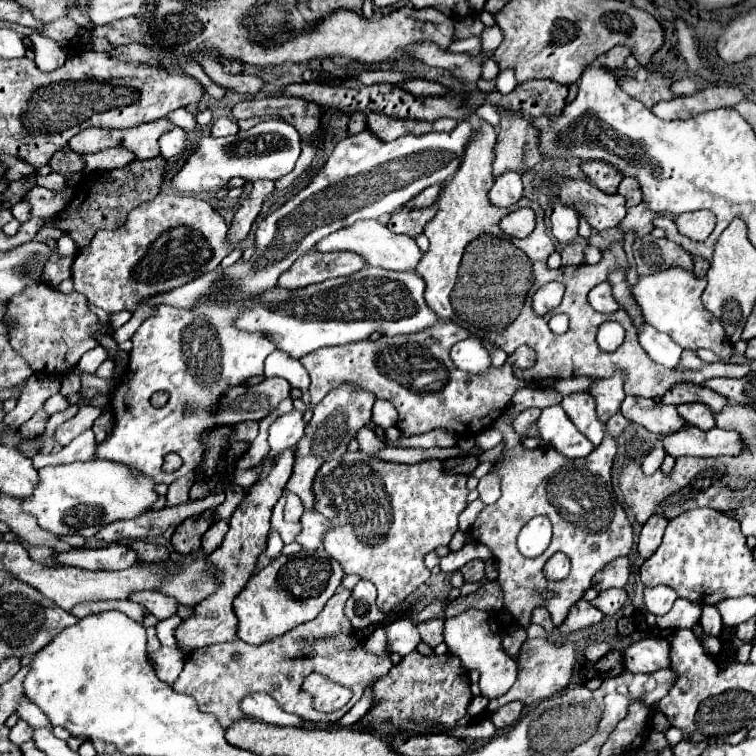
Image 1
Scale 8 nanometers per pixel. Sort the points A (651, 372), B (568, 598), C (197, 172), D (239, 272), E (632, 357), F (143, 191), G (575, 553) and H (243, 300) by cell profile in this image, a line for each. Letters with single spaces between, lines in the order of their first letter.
A E
B G
C
D H
F

